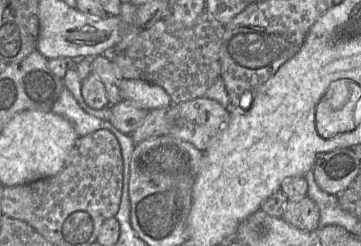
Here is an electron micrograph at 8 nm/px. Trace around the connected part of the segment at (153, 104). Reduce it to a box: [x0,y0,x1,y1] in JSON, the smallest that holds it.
[120,79,173,111]

